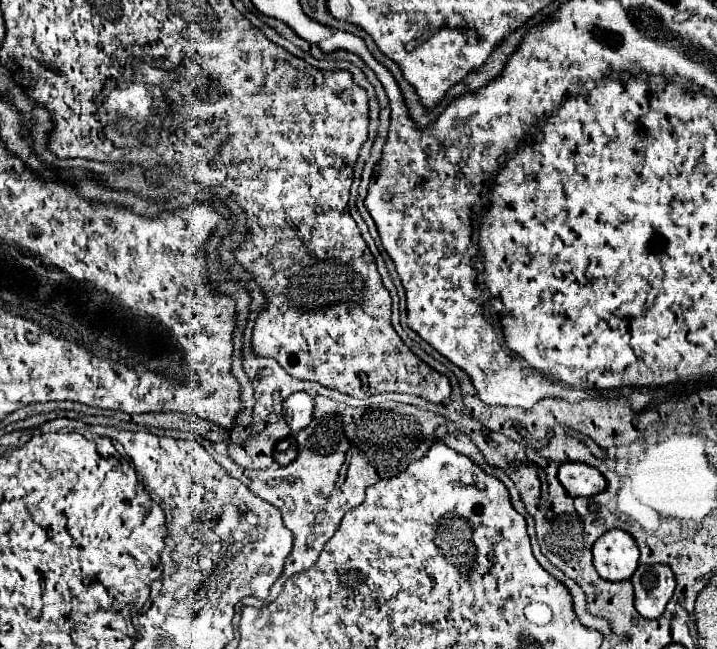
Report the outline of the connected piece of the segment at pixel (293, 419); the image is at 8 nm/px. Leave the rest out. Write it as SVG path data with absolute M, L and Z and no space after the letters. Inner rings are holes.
M293 393L283 403L283 417L295 433L305 429L313 421L313 397L307 393Z

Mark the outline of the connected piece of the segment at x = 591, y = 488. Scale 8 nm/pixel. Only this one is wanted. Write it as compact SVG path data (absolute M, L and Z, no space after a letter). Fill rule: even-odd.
M563 463L557 479L571 497L591 497L601 493L607 485L605 477L595 467L585 463Z

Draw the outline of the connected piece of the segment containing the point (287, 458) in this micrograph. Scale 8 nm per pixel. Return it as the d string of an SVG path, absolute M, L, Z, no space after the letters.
M289 435L285 441L279 441L279 443L277 443L273 457L275 457L275 461L277 461L279 465L289 465L291 461L297 459L297 453L299 453L297 441L295 441L293 435Z

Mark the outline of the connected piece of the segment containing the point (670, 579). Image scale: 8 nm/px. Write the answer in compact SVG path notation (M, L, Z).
M641 563L631 577L635 589L635 609L645 619L663 615L667 601L675 591L675 577L669 565Z

